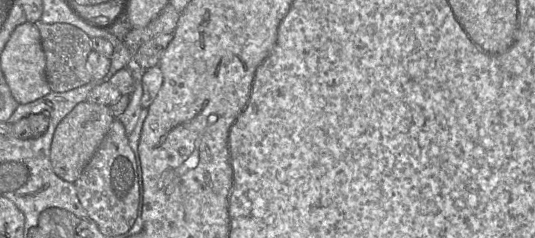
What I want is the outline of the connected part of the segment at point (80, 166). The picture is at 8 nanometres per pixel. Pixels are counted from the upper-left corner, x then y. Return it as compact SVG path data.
M84 101L58 124L50 147L50 161L54 173L61 179L74 183L91 160L113 121L110 106Z

